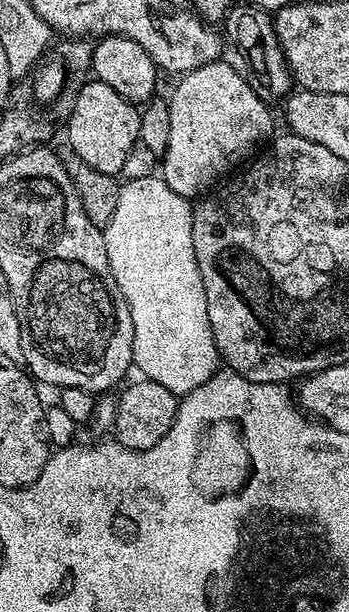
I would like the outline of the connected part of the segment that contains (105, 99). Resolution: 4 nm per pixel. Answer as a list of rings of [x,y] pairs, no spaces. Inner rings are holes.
[[[87,80],[78,87],[76,104],[72,108],[70,118],[64,127],[64,134],[69,149],[84,160],[84,164],[92,164],[96,172],[104,172],[115,176],[121,175],[124,160],[128,160],[128,152],[139,145],[140,132],[139,111],[135,103],[124,100],[120,92],[112,92],[108,84],[97,80]]]

